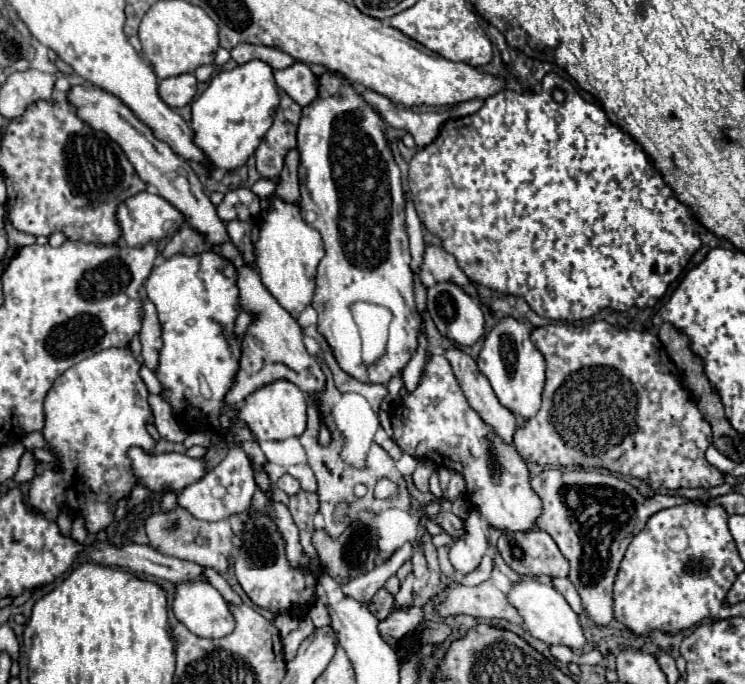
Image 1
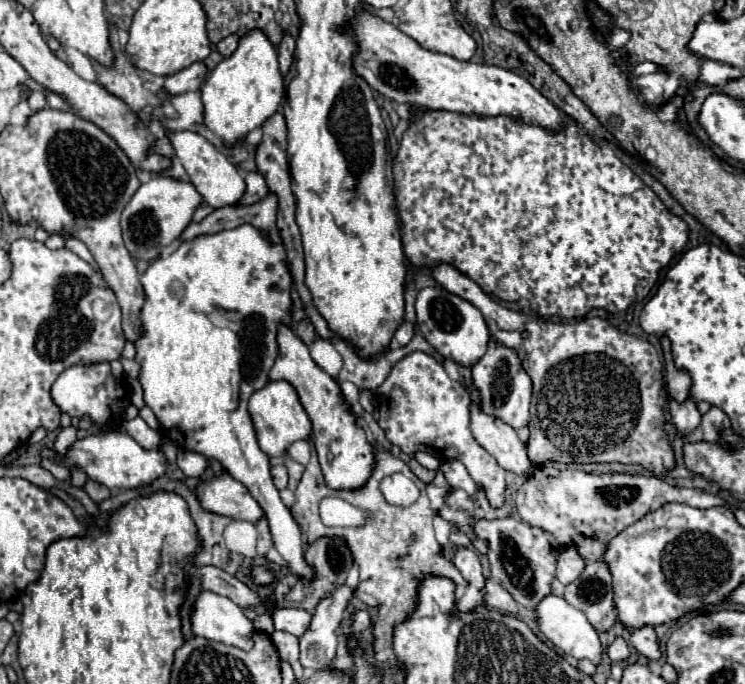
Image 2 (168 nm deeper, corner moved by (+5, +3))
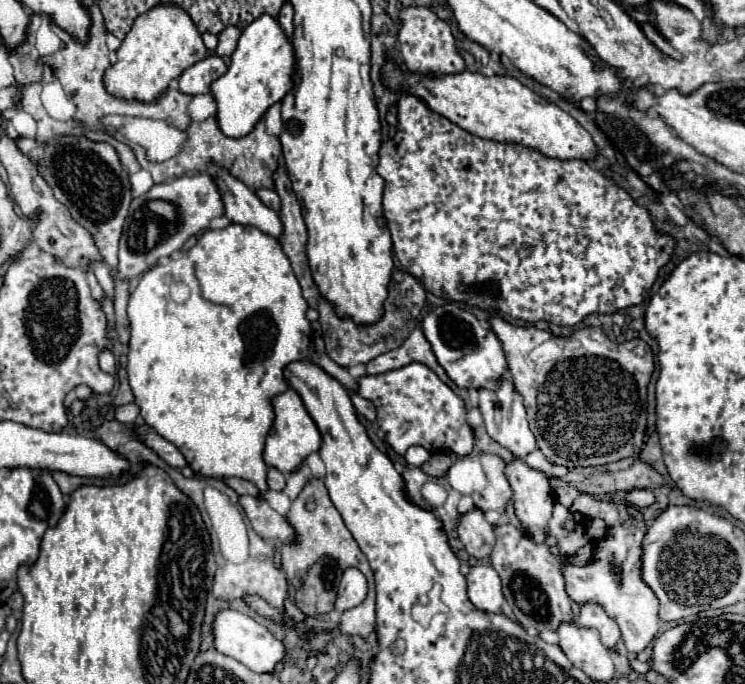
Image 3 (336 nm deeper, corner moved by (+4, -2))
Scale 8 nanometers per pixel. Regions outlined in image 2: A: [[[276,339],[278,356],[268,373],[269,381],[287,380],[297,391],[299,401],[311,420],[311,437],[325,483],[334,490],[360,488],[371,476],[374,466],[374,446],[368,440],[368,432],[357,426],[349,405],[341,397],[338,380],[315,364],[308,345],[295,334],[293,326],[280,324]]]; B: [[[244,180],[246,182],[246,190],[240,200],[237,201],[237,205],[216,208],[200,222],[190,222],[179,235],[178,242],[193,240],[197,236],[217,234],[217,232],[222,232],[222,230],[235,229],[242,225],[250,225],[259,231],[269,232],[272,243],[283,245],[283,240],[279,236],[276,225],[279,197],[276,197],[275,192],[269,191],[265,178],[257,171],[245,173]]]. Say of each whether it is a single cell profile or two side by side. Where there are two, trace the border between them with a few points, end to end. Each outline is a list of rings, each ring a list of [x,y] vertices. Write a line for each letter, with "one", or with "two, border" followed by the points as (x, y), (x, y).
A: one
B: two, border (270, 191), (260, 200), (246, 205), (236, 205)

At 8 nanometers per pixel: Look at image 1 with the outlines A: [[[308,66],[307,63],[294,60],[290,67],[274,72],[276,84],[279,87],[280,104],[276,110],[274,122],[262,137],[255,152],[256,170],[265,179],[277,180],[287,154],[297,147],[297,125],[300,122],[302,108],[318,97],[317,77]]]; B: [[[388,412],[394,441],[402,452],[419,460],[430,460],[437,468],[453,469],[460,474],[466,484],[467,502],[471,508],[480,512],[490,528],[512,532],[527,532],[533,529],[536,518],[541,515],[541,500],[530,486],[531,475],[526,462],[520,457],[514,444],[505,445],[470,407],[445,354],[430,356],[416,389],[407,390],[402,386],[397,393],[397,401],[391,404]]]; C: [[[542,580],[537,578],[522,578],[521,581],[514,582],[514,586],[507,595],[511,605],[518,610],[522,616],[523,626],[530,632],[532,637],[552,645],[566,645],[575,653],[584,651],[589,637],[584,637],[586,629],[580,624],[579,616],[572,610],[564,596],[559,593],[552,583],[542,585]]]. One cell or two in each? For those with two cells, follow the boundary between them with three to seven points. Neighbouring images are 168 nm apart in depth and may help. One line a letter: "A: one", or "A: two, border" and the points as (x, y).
A: two, border (279, 90), (282, 89), (302, 107)
B: one
C: one

